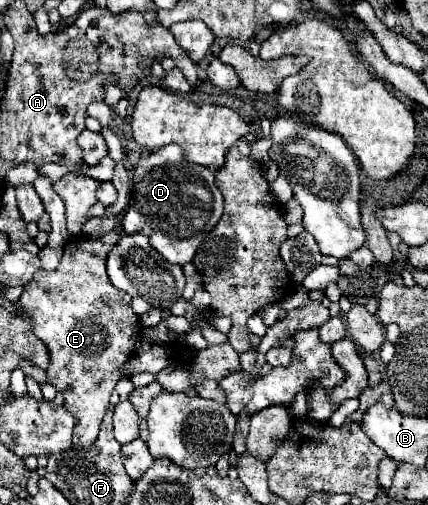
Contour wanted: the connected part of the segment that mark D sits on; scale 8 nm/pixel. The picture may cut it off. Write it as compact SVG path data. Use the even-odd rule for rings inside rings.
M166 145L148 157L142 157L134 171L130 191L130 207L122 219L126 233L144 233L150 245L168 261L176 265L192 263L204 233L212 231L220 221L224 203L214 183L214 171L184 159L178 145Z

